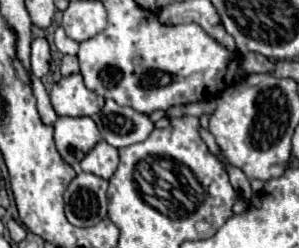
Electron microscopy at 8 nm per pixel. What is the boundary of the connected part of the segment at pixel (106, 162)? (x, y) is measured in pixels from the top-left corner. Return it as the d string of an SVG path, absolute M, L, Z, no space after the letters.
M100 140L94 146L94 150L90 150L90 154L86 154L86 158L80 162L80 166L84 172L96 174L104 180L110 180L118 168L118 162L120 162L118 150L114 146L110 146L108 142Z

